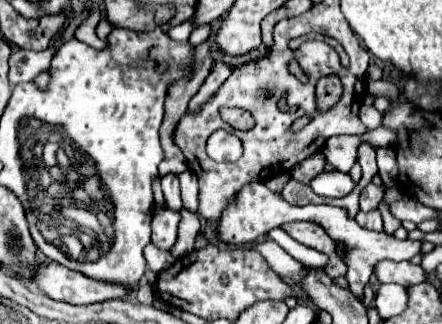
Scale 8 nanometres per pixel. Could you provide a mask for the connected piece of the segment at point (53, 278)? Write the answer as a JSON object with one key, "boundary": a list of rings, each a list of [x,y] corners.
{"boundary":[[[41,263],[37,273],[37,287],[45,291],[55,301],[65,301],[71,305],[91,305],[109,299],[125,299],[131,291],[121,287],[121,283],[101,283],[99,279],[89,279],[79,271],[73,271],[59,263]]]}

